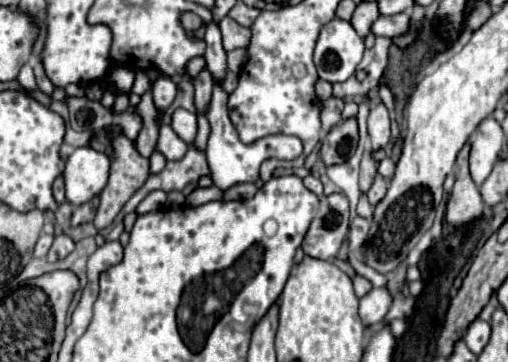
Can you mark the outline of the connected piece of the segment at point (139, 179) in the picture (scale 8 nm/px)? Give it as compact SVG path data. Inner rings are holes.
M125 135L113 139L115 157L111 161L109 181L105 191L101 191L101 203L95 217L95 227L105 229L113 223L117 213L129 201L129 197L145 183L149 175L149 159L141 157L135 149L135 143Z

